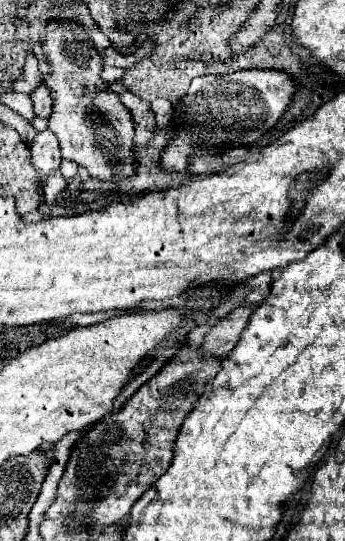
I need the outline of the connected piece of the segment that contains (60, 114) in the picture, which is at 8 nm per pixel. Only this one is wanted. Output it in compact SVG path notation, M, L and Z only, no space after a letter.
M57 21L55 29L47 33L43 45L43 61L49 65L49 73L43 83L53 99L53 111L49 115L49 129L57 135L63 159L79 163L89 171L89 177L99 181L125 181L137 177L137 161L133 153L135 125L129 109L119 101L119 95L109 89L109 83L101 79L103 59L87 35L87 29L75 21Z

